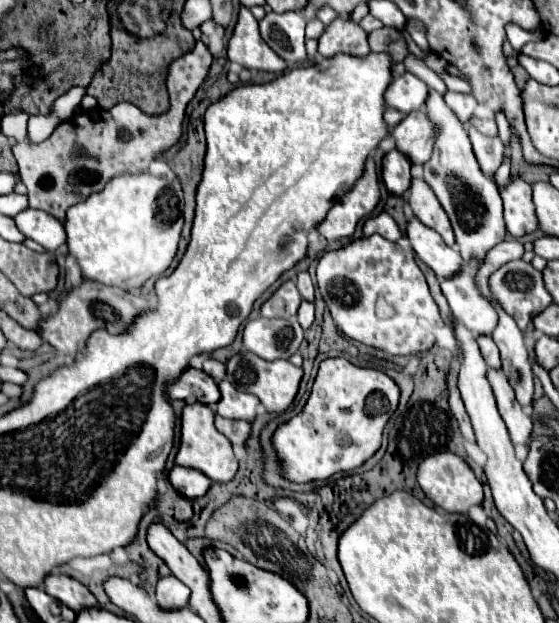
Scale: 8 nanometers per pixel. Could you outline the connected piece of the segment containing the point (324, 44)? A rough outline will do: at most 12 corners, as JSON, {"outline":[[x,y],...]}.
{"outline":[[336,19],[318,39],[318,53],[334,57],[370,53],[366,33]]}

